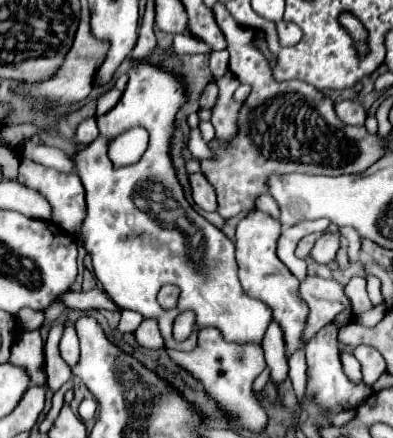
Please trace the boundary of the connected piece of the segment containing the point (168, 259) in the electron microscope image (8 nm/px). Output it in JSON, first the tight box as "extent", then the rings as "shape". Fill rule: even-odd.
{"extent":[74,61,272,345],"shape":[[[148,61],[134,63],[134,67],[130,69],[128,85],[126,85],[124,95],[118,101],[118,105],[112,111],[108,111],[106,115],[96,117],[98,125],[100,125],[100,137],[96,141],[92,141],[90,145],[78,149],[74,155],[76,173],[82,179],[82,185],[86,189],[86,197],[88,197],[88,213],[78,229],[78,237],[82,239],[86,253],[90,253],[94,275],[106,289],[108,297],[122,309],[138,311],[146,319],[150,319],[150,317],[158,319],[162,333],[172,333],[172,323],[174,323],[176,315],[186,309],[192,309],[196,313],[198,325],[216,327],[224,335],[226,341],[234,341],[240,345],[242,343],[262,345],[266,327],[272,321],[272,309],[268,309],[266,303],[252,299],[244,293],[244,289],[238,281],[234,243],[218,227],[214,227],[210,221],[206,221],[202,215],[198,215],[194,211],[194,207],[186,201],[182,185],[176,177],[176,169],[172,165],[170,143],[174,137],[174,121],[176,121],[178,111],[186,105],[186,101],[188,101],[188,91],[186,91],[186,83],[180,75],[176,75],[174,71],[168,71],[164,67],[152,65]],[[136,125],[148,129],[148,133],[150,133],[148,151],[134,167],[114,169],[108,159],[108,141]],[[166,283],[180,287],[178,305],[172,311],[164,311],[156,303],[156,293]]]}

